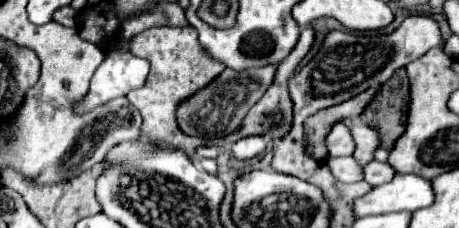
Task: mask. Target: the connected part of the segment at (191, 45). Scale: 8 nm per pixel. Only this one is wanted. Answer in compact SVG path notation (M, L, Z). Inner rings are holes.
M191 26L184 28L165 27L165 29L155 29L155 31L145 31L133 39L131 53L137 57L143 57L151 61L151 69L143 87L132 90L127 98L135 104L149 104L149 107L141 109L143 125L141 125L141 137L153 139L155 143L169 145L173 149L181 149L189 157L195 155L195 149L205 145L215 145L215 141L201 141L197 137L187 137L177 129L177 121L173 121L173 109L177 109L179 104L195 94L199 89L209 84L225 68L225 63L212 59L207 51L201 49L199 39L194 36L194 28Z

